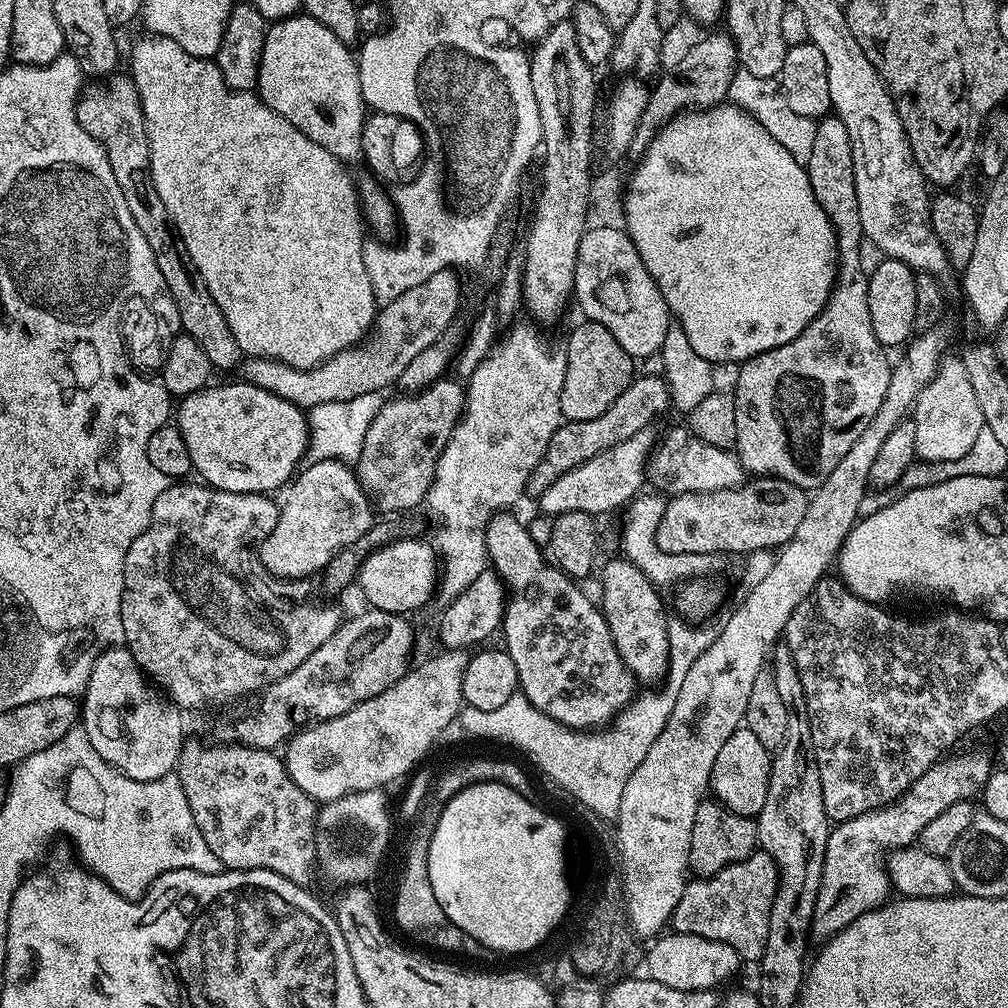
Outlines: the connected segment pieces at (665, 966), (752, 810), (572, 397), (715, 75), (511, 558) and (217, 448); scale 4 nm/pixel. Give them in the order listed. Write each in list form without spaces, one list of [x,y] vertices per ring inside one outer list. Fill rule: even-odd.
[[[673,932],[661,935],[651,941],[652,949],[648,952],[648,972],[651,979],[662,982],[662,986],[670,986],[674,990],[716,990],[723,980],[728,980],[742,964],[740,956],[726,942],[714,942],[710,938],[695,936],[689,932]]]
[[[741,726],[722,742],[722,750],[718,750],[718,758],[714,758],[712,767],[712,783],[710,792],[719,803],[734,814],[759,816],[762,806],[766,806],[766,794],[772,777],[772,756],[770,749],[762,746],[758,738],[747,726]]]
[[[583,323],[569,334],[568,348],[564,352],[566,378],[562,386],[560,415],[565,421],[598,418],[598,414],[622,395],[634,378],[634,357],[618,346],[618,338],[614,338],[606,326]]]
[[[727,31],[712,32],[688,48],[688,53],[673,66],[647,93],[644,109],[636,122],[636,132],[632,135],[631,147],[643,149],[648,141],[668,123],[672,117],[685,110],[699,110],[713,107],[727,97],[730,82],[738,70],[736,43]]]
[[[505,510],[492,516],[484,531],[488,558],[497,576],[504,581],[507,592],[502,621],[503,647],[514,658],[514,670],[518,670],[519,691],[548,716],[568,727],[592,728],[604,726],[616,713],[627,708],[637,695],[638,681],[629,672],[610,634],[603,611],[579,588],[577,581],[561,572],[555,563],[546,559],[541,545],[530,538],[525,521],[511,516]]]
[[[237,382],[237,384],[220,384],[209,386],[198,390],[194,394],[183,397],[179,401],[178,407],[174,412],[174,423],[176,429],[182,434],[182,438],[186,441],[186,448],[190,453],[193,469],[211,488],[216,488],[222,492],[255,492],[257,494],[272,494],[275,488],[283,489],[285,485],[293,479],[294,473],[297,471],[298,465],[305,459],[306,449],[308,447],[308,422],[305,413],[297,404],[286,402],[286,398],[278,398],[278,394],[270,394],[270,390],[262,390],[253,384],[245,384]]]

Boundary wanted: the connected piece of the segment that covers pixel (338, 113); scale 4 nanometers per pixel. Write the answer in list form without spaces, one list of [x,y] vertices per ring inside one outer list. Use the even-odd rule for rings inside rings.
[[[307,14],[288,16],[285,20],[277,20],[266,34],[266,42],[262,50],[260,63],[260,83],[258,95],[270,110],[280,113],[295,128],[302,130],[310,142],[318,142],[326,150],[330,150],[338,159],[351,162],[357,159],[364,143],[364,121],[366,105],[362,98],[362,82],[360,66],[353,49],[349,45],[338,42],[322,22],[318,22]]]

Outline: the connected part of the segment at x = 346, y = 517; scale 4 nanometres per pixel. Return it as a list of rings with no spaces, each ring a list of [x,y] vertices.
[[[314,460],[307,466],[309,468],[301,467],[295,479],[287,485],[283,493],[284,500],[282,499],[280,504],[278,522],[274,530],[258,545],[259,563],[269,577],[285,576],[288,580],[300,580],[303,576],[314,575],[315,572],[316,575],[323,573],[324,567],[339,552],[358,542],[358,538],[370,531],[374,523],[373,505],[357,480],[355,471],[349,465],[340,460]]]

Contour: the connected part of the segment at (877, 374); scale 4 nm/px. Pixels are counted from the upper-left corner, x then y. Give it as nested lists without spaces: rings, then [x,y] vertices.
[[[829,114],[817,123],[814,130],[814,150],[810,150],[806,167],[814,198],[832,223],[836,236],[834,247],[838,253],[838,271],[835,273],[832,293],[828,296],[826,306],[816,315],[814,322],[810,322],[810,326],[806,326],[806,330],[798,334],[798,338],[752,356],[740,364],[738,386],[734,393],[734,451],[745,473],[753,477],[785,480],[799,488],[815,490],[822,482],[826,482],[826,478],[830,478],[834,466],[842,462],[842,458],[850,451],[850,446],[854,446],[854,442],[862,438],[862,430],[866,430],[882,405],[894,368],[893,365],[888,365],[889,353],[878,342],[878,338],[874,338],[870,322],[869,273],[866,268],[864,272],[864,264],[860,261],[860,244],[865,243],[865,238],[862,218],[858,215],[854,150],[850,134],[839,116]]]

